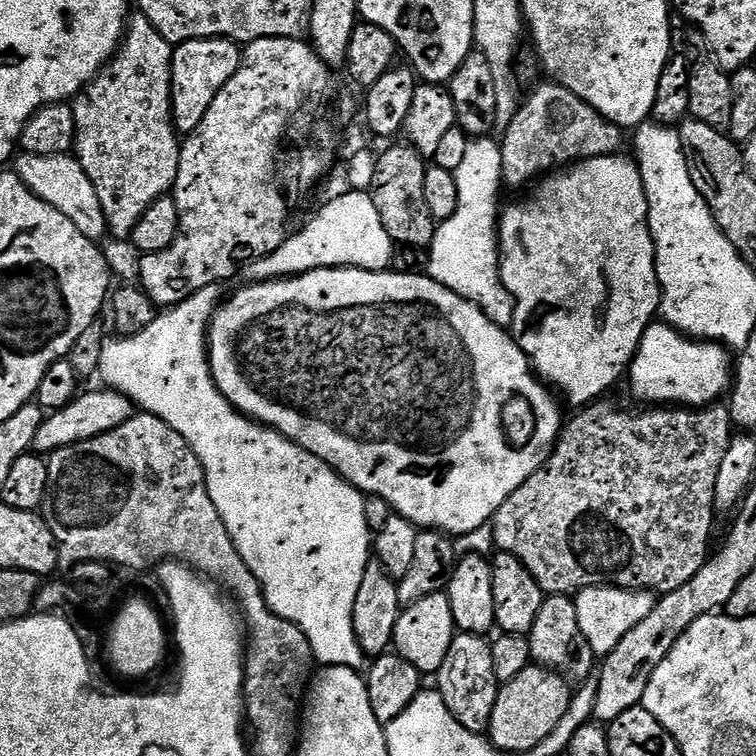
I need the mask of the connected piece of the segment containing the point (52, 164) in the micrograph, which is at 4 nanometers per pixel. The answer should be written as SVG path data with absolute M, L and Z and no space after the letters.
M20 152L14 160L14 171L22 178L22 182L26 182L30 191L42 198L42 202L50 202L54 210L66 214L66 218L70 218L70 222L74 222L74 226L86 234L86 238L100 242L103 236L109 235L108 219L106 214L102 214L102 202L98 202L94 182L90 182L86 170L82 170L75 155L43 156Z

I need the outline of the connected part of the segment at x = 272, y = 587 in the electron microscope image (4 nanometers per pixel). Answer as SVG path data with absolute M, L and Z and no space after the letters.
M220 284L206 286L195 292L190 298L186 298L182 303L173 304L171 308L161 311L154 318L154 322L150 322L150 326L146 326L146 330L127 338L116 339L117 341L113 338L109 339L102 350L99 379L104 379L108 383L105 385L111 391L127 396L139 411L162 418L162 422L166 422L166 426L178 430L178 434L182 434L182 438L186 438L186 442L192 447L194 454L198 454L198 462L202 462L202 470L206 474L206 486L210 498L214 502L214 506L218 506L218 514L222 518L222 522L226 522L226 530L230 534L238 554L242 554L242 562L246 562L246 566L250 566L254 578L258 578L270 610L274 614L278 614L278 618L286 618L286 622L294 622L294 626L298 626L298 630L302 630L302 634L306 634L312 647L312 655L321 665L337 664L357 670L363 669L366 657L362 646L358 646L358 638L354 638L354 598L358 598L358 586L362 586L362 578L366 574L366 566L374 548L373 533L369 532L366 526L365 493L348 483L347 480L343 480L322 458L310 454L310 450L302 450L302 446L298 446L293 440L287 440L280 432L275 432L273 428L266 428L263 424L249 420L247 416L237 412L236 407L220 393L216 379L212 376L212 368L208 365L208 326L212 323L212 316L216 313L216 309L221 307L220 290L222 290Z

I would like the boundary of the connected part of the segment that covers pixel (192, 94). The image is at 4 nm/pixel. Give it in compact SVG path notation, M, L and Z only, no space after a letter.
M217 38L214 40L188 40L175 45L172 53L172 122L177 133L191 134L206 118L210 102L230 82L230 78L240 68L242 48L235 40Z

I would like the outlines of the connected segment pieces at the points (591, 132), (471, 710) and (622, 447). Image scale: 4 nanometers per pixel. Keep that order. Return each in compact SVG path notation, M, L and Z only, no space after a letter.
M547 82L540 84L532 93L523 97L519 110L514 114L508 128L503 129L504 141L499 141L502 150L502 170L500 175L503 183L512 188L520 188L523 184L531 185L537 178L563 170L579 161L598 158L599 156L614 156L621 151L625 133L614 122L610 122L594 106L582 102L578 94L566 90L561 84Z
M457 634L446 654L446 662L442 662L438 679L440 696L454 718L458 718L458 722L462 722L466 730L483 733L490 722L490 716L494 714L494 702L502 687L494 674L491 643L484 636Z
M593 402L581 407L572 421L563 425L556 448L548 461L537 472L530 474L506 502L496 511L490 521L492 536L496 539L496 548L501 552L514 554L530 574L538 582L545 594L567 596L581 592L583 588L599 588L611 586L625 590L647 590L653 594L663 594L678 590L678 586L686 586L690 578L694 578L702 570L702 566L710 559L708 547L712 544L712 523L718 517L716 507L716 487L718 486L718 470L722 470L722 458L726 458L726 450L732 445L734 425L732 415L723 403L717 402L703 408L687 406L648 406L645 412L631 412L628 408L619 408L616 404Z

